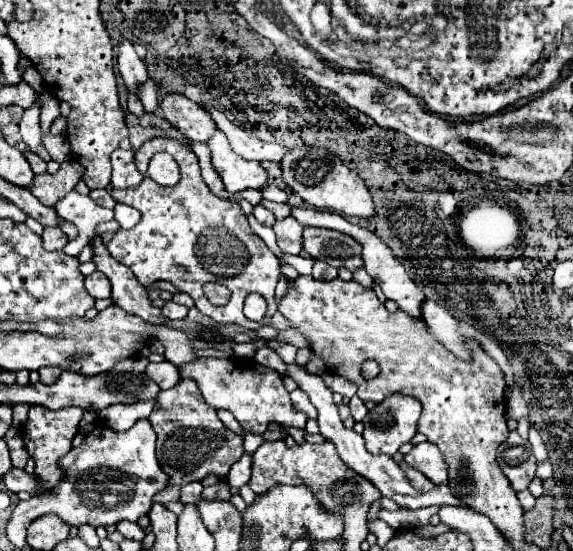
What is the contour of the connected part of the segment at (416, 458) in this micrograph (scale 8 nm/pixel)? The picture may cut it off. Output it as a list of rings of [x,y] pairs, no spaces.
[[[428,441],[414,445],[412,451],[408,455],[404,455],[404,463],[408,467],[424,473],[436,485],[448,481],[448,465],[446,465],[442,453],[436,449],[436,445],[428,443]]]

